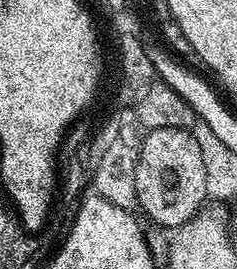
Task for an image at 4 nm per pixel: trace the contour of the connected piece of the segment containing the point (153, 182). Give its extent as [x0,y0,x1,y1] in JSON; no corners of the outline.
[136,128,207,228]

